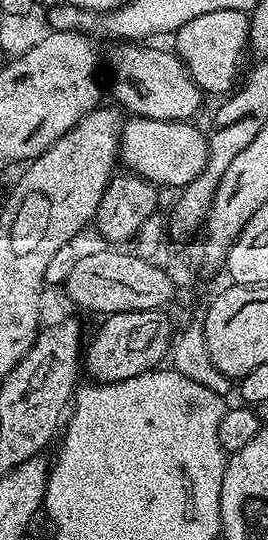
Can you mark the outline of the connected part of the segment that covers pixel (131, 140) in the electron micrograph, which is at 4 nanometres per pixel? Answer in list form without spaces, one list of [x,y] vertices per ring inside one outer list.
[[[131,116],[122,126],[120,161],[129,172],[150,182],[155,187],[192,183],[208,159],[207,134],[190,121],[157,121]]]

